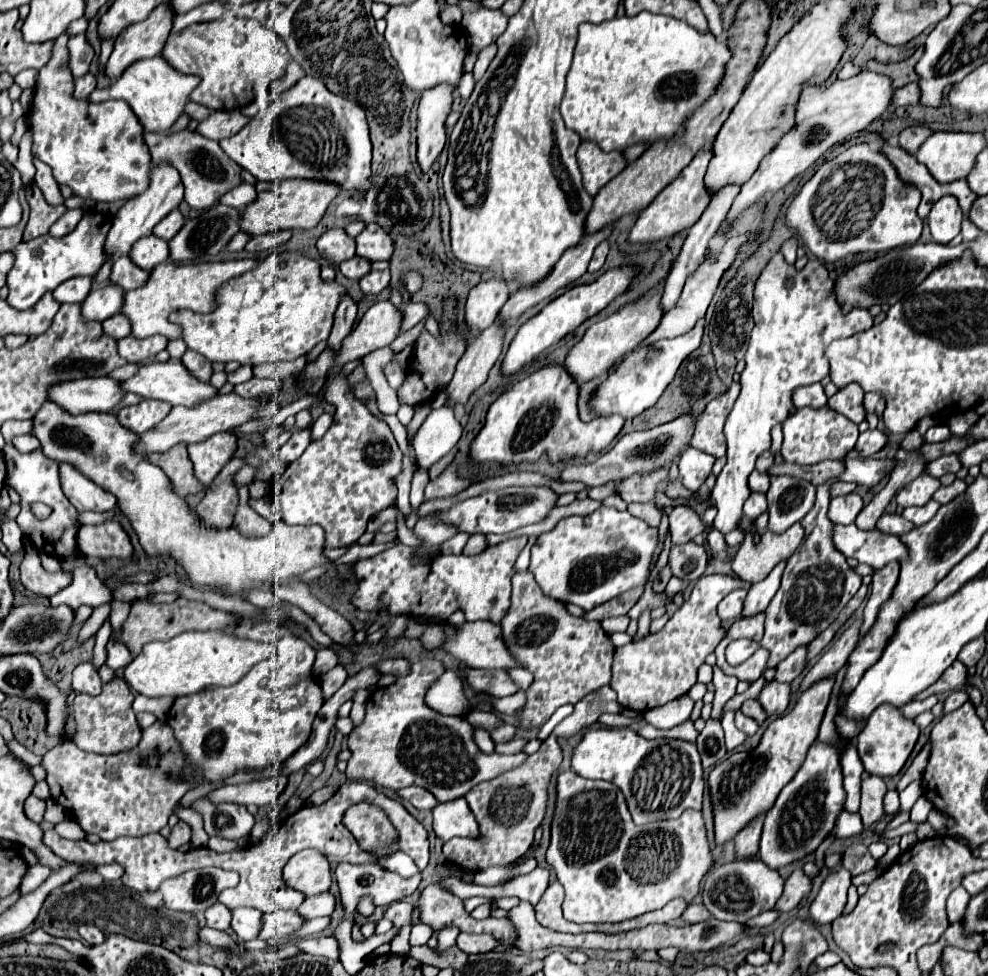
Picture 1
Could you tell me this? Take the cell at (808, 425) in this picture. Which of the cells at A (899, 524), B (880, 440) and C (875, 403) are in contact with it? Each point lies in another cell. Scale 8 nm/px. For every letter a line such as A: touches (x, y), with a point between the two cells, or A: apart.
A: apart
B: touches (857, 440)
C: apart

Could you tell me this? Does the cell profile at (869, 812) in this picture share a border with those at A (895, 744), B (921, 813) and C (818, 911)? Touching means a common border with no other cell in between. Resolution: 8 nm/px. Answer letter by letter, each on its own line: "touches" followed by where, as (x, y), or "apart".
A: touches (877, 775)
B: apart
C: apart

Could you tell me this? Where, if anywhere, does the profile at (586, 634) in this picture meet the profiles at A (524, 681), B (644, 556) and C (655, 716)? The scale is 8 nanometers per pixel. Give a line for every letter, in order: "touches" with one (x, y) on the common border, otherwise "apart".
A: touches (533, 677)
B: touches (542, 590)
C: apart

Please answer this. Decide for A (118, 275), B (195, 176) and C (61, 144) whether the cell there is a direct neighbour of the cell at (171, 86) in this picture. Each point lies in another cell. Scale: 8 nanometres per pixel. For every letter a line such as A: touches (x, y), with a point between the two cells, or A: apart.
A: apart
B: touches (154, 132)
C: touches (125, 103)

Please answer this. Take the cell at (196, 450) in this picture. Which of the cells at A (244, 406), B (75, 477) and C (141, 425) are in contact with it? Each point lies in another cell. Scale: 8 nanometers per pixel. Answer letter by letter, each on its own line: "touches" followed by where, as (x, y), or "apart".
A: touches (209, 436)
B: apart
C: apart

